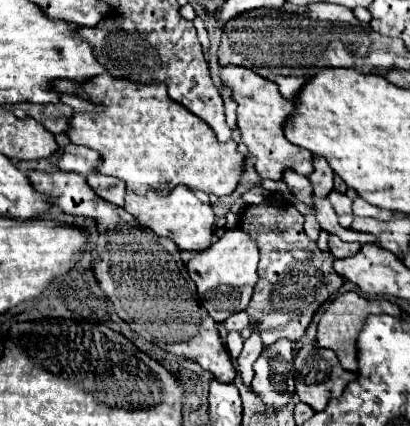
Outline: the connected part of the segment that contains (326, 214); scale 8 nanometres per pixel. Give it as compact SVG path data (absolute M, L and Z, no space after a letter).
M315 197L315 211L317 211L317 221L321 225L321 229L339 235L343 241L357 241L357 243L377 243L377 239L373 235L361 233L361 231L351 231L351 229L343 229L337 221L337 213L333 209L333 205L329 203L329 199L319 199Z

